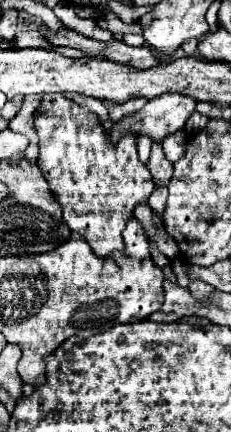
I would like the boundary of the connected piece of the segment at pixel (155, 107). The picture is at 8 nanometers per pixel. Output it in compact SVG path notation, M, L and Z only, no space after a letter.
M166 93L150 99L140 111L120 119L110 137L118 137L118 129L122 133L146 133L154 141L162 141L164 137L184 129L188 117L194 113L196 103L192 97L180 93Z

